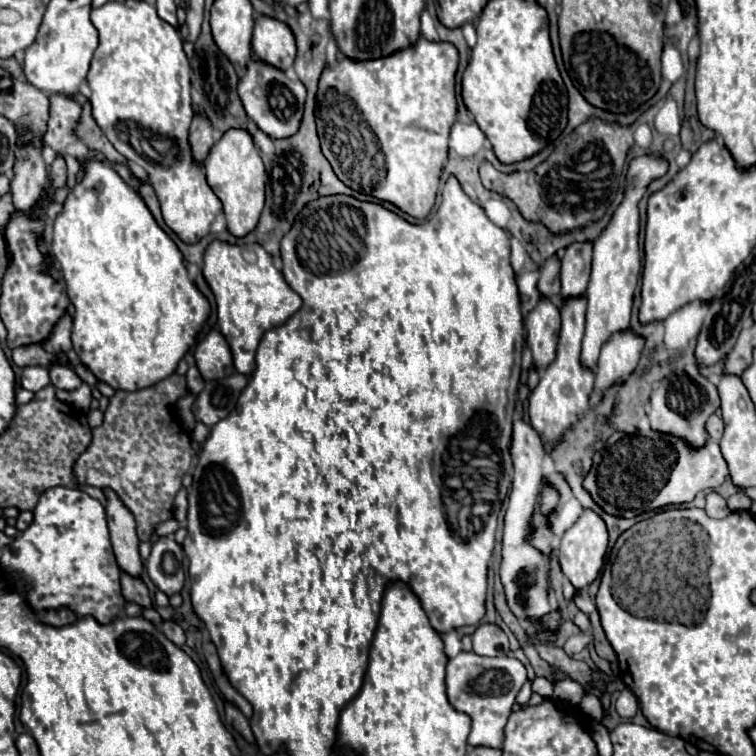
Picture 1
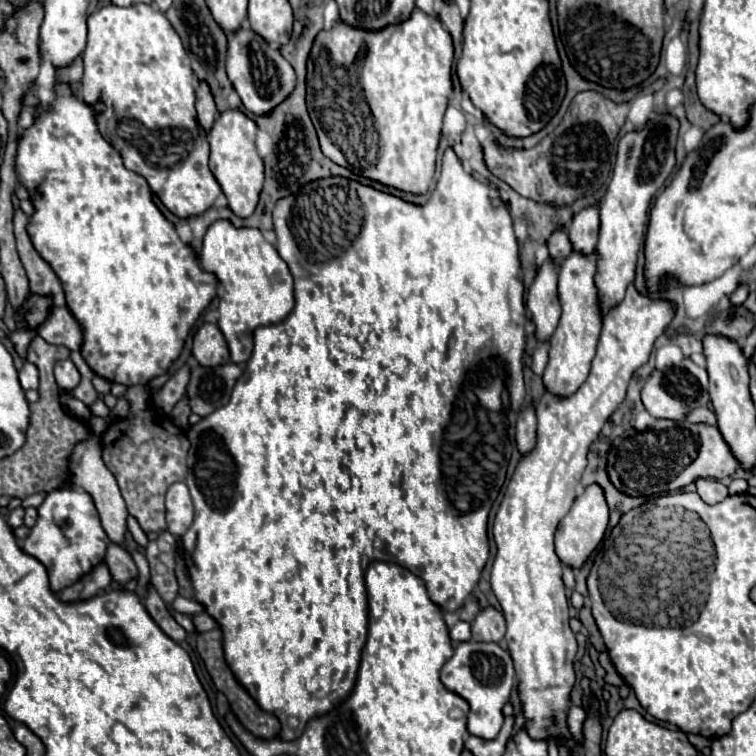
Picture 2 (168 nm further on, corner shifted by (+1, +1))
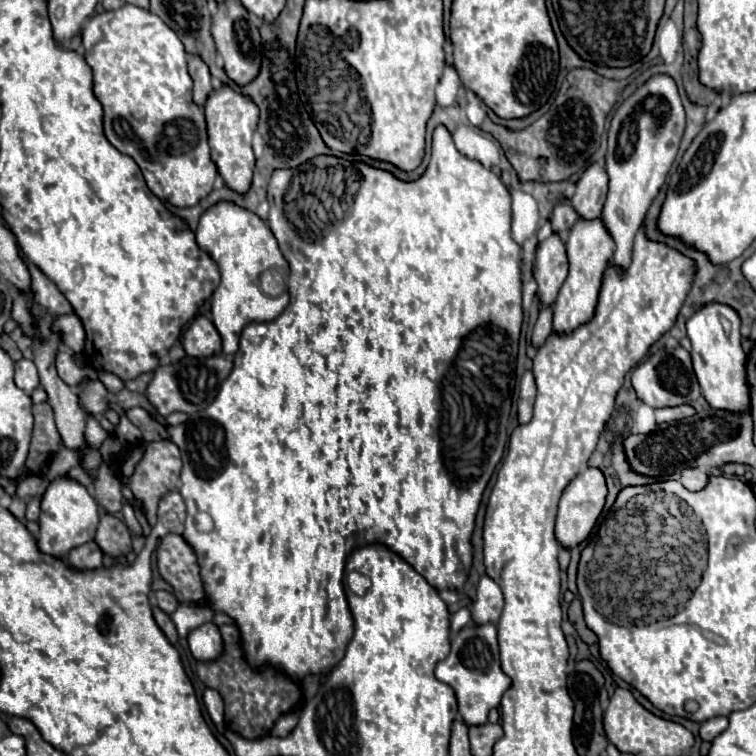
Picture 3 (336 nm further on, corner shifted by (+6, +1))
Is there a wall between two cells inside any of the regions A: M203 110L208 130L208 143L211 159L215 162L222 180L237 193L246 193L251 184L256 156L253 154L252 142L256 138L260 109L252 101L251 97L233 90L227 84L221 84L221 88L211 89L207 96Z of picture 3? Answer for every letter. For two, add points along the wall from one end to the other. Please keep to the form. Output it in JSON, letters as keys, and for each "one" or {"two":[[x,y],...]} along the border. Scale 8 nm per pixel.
{"A":"one"}

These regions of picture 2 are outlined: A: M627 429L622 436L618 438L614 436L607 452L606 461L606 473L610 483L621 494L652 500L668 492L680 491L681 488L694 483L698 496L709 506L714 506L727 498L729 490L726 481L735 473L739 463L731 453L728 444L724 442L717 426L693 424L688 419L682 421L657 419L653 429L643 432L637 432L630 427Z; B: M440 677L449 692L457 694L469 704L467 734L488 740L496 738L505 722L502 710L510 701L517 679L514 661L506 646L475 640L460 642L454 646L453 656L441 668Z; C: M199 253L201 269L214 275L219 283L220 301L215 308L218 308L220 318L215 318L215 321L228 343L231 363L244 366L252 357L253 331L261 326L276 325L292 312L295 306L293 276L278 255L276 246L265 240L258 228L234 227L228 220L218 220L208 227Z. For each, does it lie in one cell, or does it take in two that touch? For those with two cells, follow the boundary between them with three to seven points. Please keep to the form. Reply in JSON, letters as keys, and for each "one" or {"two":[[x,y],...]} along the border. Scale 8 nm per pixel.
{"A":{"two":[[692,482],[698,477],[709,477],[725,482]]},"B":"one","C":"one"}

